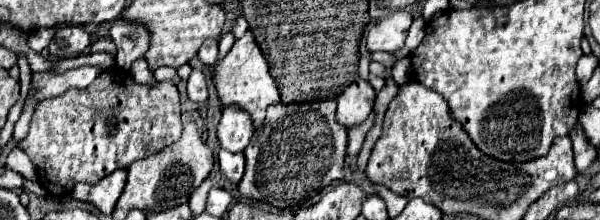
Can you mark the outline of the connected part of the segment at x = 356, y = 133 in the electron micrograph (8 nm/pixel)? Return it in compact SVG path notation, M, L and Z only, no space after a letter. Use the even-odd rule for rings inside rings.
M371 112L371 114L367 116L367 120L363 120L361 124L355 124L355 126L349 128L349 148L347 148L349 154L359 154L361 144L363 144L363 140L365 140L365 134L373 128L373 122L375 122L375 116L373 116L373 112Z

